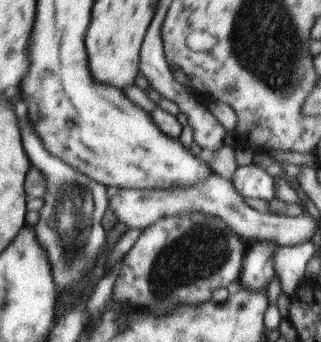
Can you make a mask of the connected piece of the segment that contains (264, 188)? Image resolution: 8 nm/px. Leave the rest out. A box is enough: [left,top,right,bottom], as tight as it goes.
[231,163,275,201]

